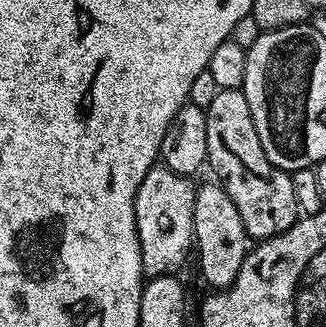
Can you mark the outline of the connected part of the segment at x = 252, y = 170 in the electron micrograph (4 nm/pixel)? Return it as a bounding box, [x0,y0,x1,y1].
[204,88,301,242]

